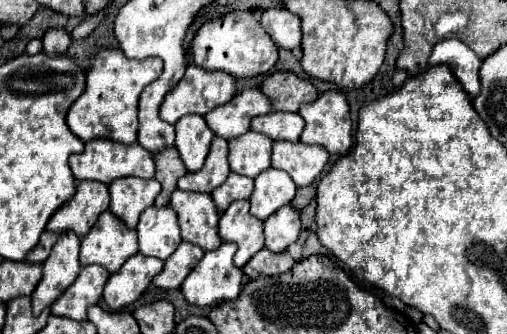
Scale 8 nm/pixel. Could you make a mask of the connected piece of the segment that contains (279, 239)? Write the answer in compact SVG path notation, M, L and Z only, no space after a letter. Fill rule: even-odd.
M282 206L264 220L266 248L272 252L284 252L292 242L296 242L298 232L300 218L292 206Z

